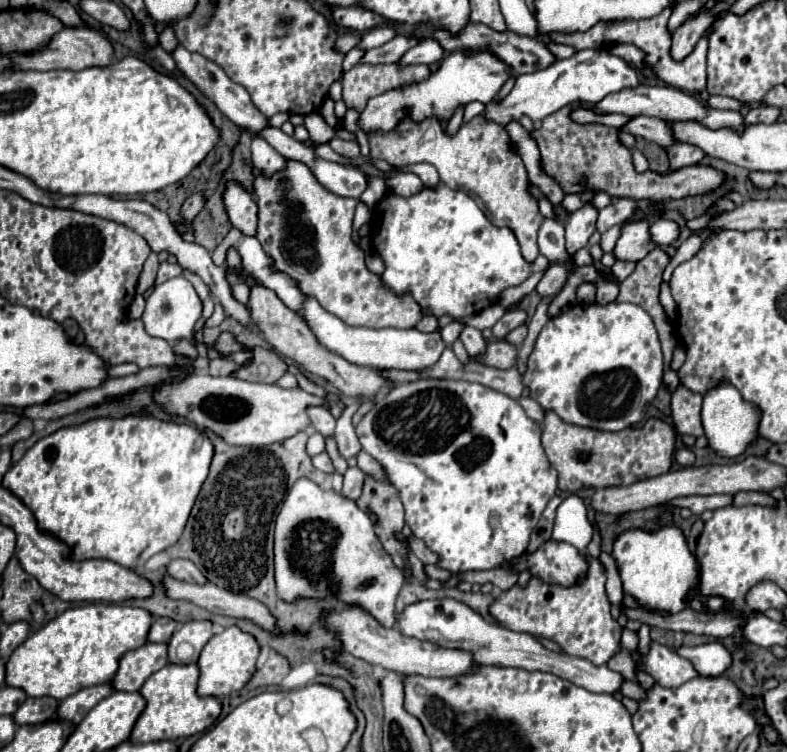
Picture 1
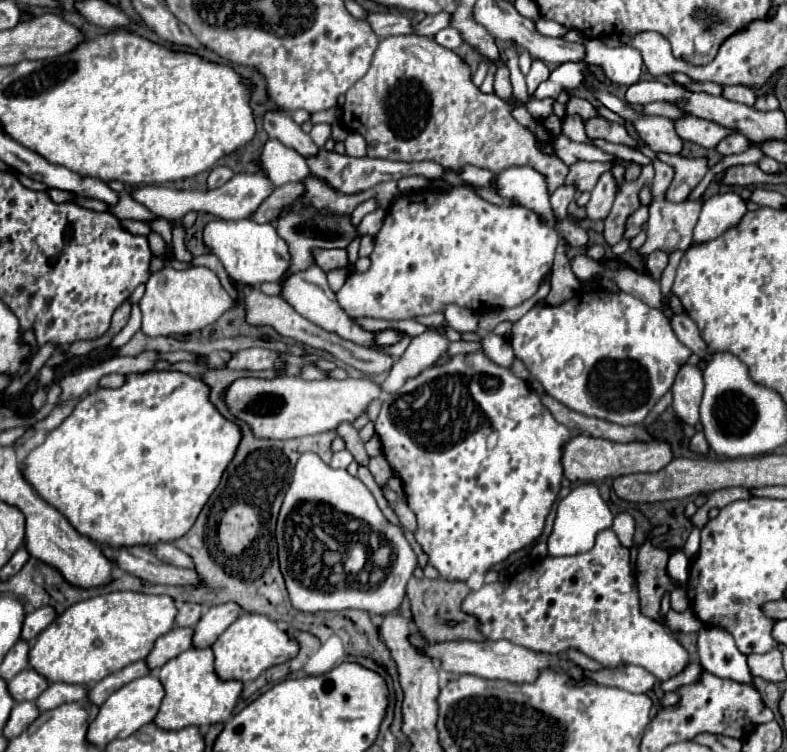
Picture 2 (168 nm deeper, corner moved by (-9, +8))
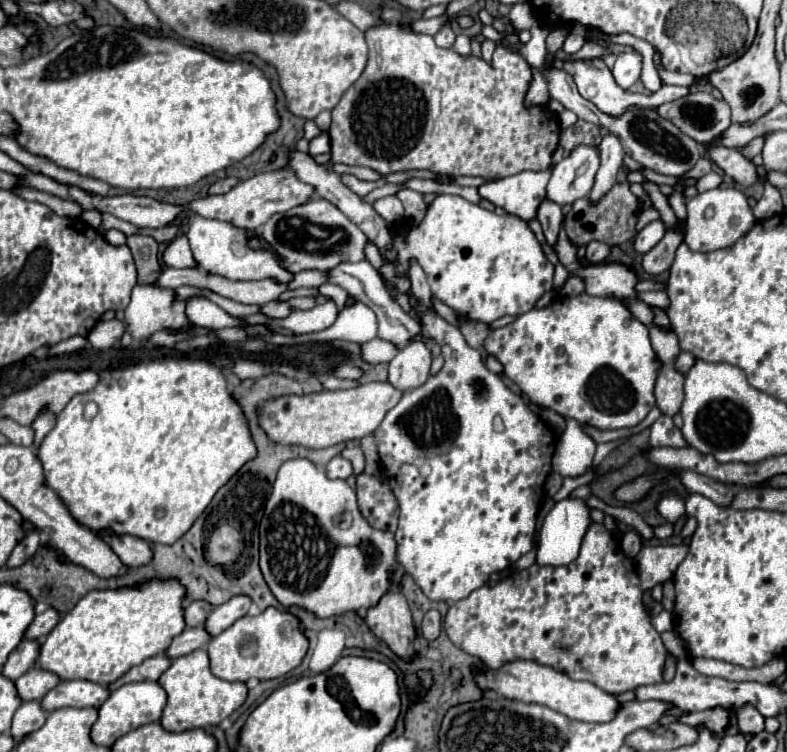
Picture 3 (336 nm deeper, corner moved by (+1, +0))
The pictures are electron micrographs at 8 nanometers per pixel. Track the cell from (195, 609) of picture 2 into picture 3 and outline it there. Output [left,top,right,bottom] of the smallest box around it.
[186,600,214,626]

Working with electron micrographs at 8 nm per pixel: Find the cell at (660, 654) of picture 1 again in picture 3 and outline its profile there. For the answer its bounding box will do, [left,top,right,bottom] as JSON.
[444,522,668,694]

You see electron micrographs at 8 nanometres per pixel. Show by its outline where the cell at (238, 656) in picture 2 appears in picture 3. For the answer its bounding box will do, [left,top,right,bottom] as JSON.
[208,608,308,682]

